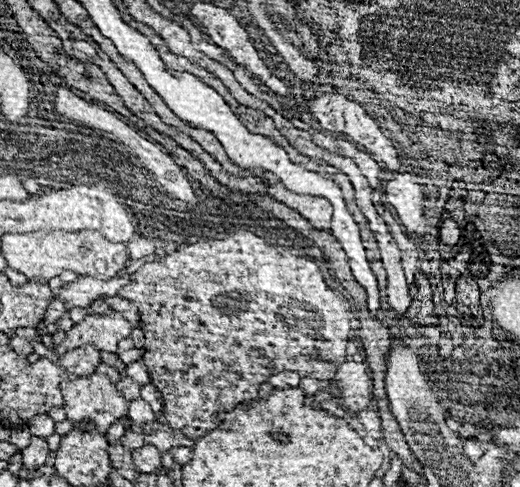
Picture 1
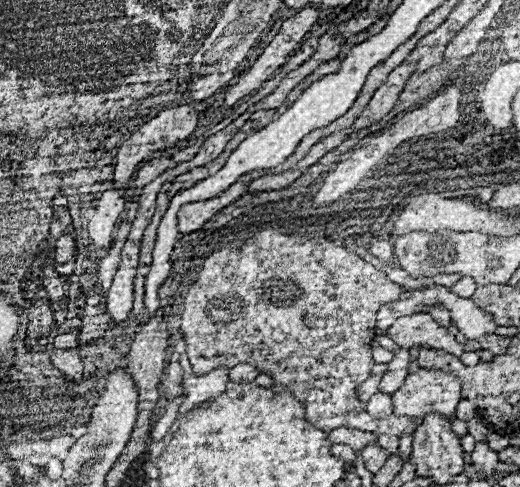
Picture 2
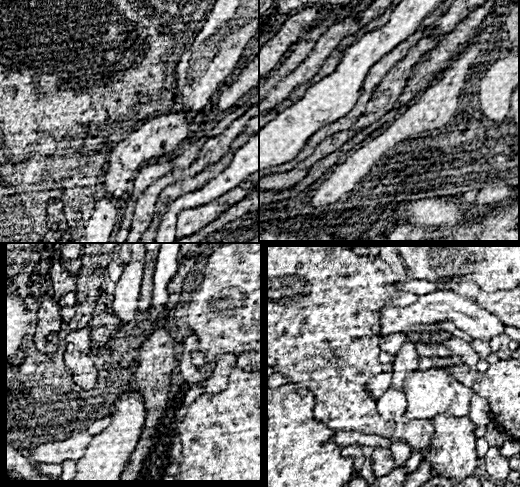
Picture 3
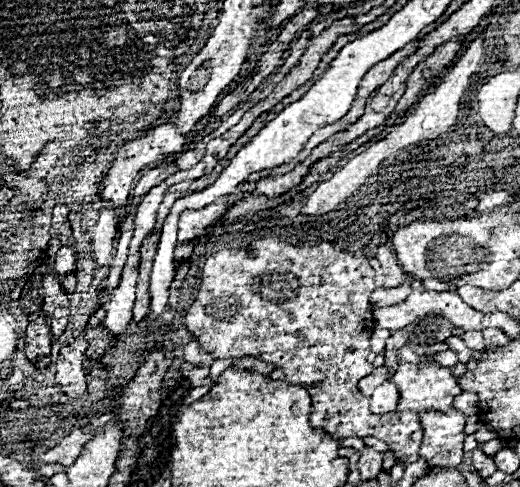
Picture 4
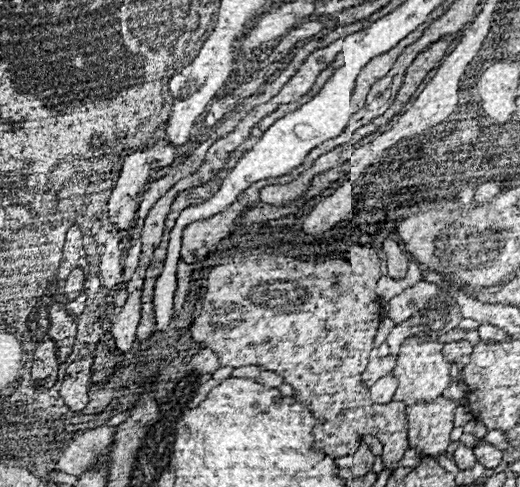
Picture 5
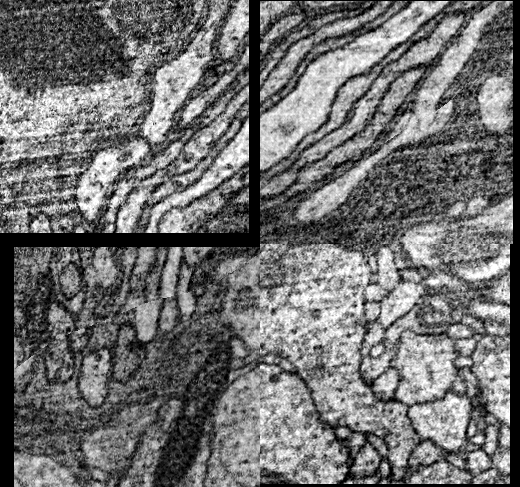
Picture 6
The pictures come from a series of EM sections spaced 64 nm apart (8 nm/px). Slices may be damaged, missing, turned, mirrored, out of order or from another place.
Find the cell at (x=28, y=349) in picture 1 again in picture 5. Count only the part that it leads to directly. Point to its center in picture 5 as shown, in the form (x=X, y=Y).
(x=493, y=334)

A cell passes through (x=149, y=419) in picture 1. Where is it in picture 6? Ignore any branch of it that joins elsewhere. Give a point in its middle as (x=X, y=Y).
(x=384, y=387)

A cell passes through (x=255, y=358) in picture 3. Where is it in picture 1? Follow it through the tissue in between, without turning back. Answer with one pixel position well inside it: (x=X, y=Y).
(x=288, y=380)

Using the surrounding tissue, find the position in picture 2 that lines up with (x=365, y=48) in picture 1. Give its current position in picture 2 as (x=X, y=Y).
(x=156, y=47)

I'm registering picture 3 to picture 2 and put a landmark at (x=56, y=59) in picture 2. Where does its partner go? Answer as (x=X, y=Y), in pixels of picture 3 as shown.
(x=53, y=57)

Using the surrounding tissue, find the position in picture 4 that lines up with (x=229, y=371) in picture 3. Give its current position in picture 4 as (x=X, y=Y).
(x=222, y=378)

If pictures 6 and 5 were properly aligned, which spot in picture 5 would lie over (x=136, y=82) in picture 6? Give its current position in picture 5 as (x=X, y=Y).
(x=152, y=94)

